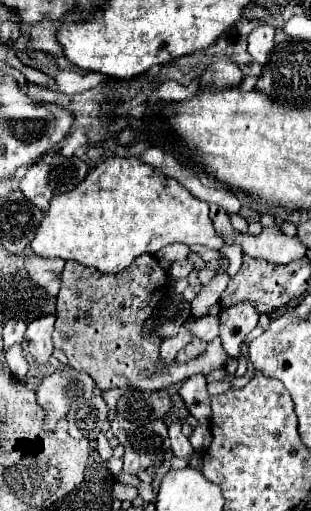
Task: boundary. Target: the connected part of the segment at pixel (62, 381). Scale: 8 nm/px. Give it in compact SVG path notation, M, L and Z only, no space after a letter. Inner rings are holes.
M60 368L44 378L44 382L38 386L36 396L38 404L44 408L46 420L44 430L52 432L56 424L66 418L70 408L70 398L82 396L90 398L94 394L94 380L86 372L76 372L74 368Z

